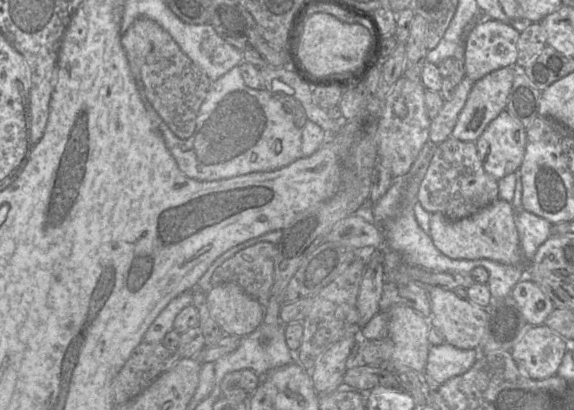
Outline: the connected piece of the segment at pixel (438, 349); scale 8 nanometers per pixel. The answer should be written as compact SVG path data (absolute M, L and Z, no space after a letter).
M448 343L431 345L424 374L433 385L440 385L467 372L478 357L476 349L459 349Z

